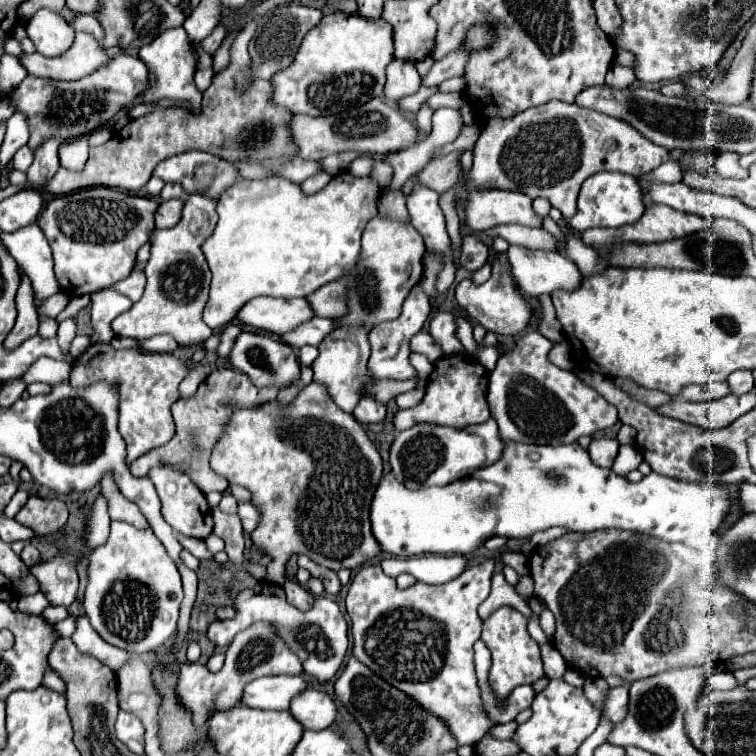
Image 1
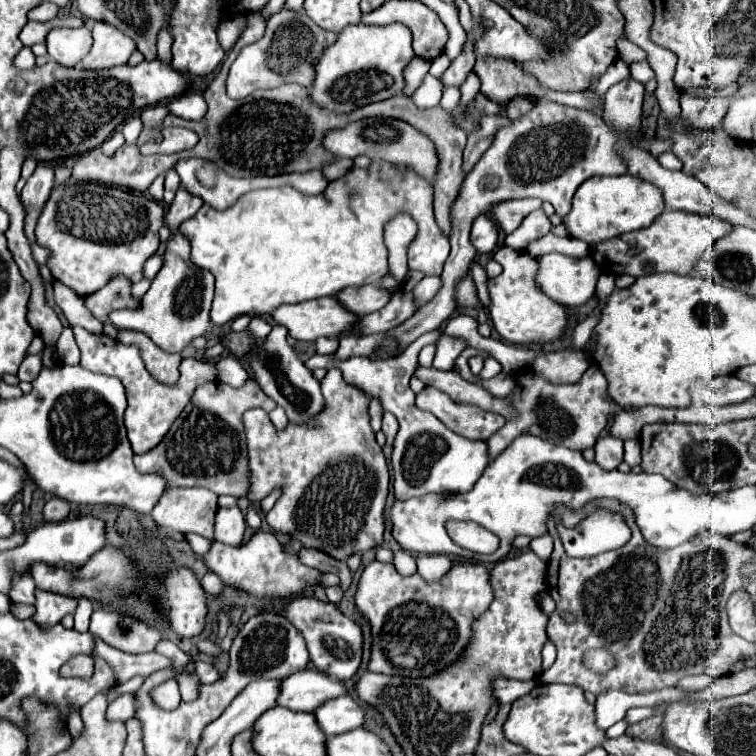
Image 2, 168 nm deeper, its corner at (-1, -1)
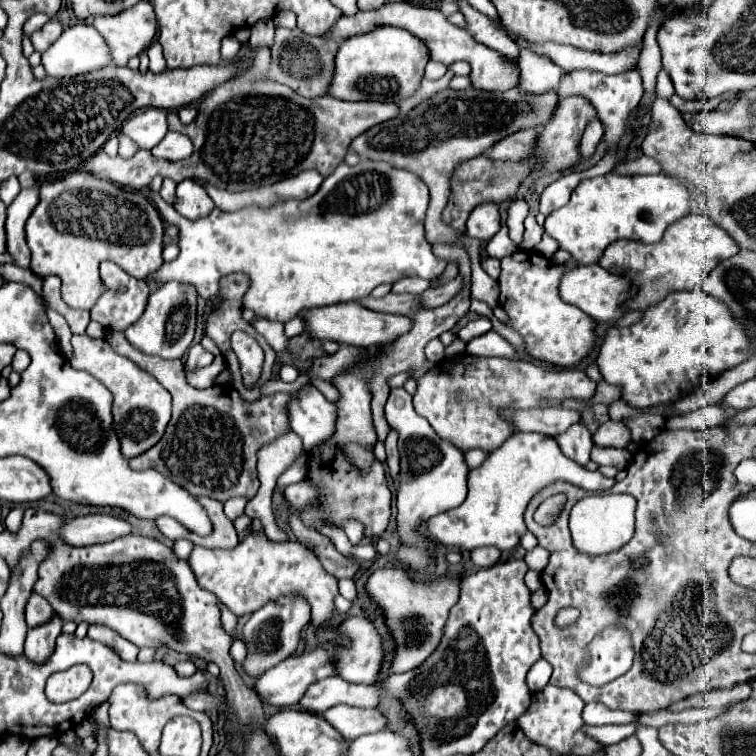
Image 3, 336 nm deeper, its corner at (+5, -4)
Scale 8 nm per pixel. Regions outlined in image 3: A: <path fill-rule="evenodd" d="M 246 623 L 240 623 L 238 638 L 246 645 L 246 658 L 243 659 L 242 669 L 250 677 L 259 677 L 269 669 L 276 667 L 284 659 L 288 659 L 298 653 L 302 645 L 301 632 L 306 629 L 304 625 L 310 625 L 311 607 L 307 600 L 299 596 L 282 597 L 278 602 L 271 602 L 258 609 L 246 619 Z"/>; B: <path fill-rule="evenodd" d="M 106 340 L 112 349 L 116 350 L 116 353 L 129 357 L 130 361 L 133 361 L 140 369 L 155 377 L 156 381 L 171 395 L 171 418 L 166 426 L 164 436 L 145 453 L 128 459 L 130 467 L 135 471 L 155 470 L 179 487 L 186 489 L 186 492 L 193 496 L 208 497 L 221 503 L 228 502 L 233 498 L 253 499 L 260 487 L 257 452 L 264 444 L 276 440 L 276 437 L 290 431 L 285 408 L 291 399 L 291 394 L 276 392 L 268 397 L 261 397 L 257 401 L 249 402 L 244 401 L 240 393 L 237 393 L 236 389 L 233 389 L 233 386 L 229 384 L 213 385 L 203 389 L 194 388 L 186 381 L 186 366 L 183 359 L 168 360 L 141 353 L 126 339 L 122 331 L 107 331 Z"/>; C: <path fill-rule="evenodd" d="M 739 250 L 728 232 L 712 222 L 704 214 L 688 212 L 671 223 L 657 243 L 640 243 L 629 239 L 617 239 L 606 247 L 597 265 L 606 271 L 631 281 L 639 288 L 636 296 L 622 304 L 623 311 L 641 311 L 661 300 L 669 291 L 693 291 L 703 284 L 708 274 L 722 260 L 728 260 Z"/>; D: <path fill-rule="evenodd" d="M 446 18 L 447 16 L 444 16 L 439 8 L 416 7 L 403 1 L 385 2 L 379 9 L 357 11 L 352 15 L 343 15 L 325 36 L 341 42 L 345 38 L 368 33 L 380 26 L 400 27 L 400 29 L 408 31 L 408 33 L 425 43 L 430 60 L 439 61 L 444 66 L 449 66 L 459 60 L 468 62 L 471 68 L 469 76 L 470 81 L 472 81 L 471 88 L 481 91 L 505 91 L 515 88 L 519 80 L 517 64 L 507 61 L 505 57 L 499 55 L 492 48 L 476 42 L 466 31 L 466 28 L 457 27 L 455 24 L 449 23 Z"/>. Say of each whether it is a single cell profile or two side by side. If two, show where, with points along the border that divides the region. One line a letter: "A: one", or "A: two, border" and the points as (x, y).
A: one
B: one
C: one
D: one

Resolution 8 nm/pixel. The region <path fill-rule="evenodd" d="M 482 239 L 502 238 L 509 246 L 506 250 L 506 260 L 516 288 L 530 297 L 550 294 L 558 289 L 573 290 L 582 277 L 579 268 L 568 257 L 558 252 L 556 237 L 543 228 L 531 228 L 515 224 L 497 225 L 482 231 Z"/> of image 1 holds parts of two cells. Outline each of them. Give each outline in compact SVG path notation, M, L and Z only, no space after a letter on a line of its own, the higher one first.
M515 224L497 225L482 231L482 239L502 238L508 245L519 245L530 249L558 250L556 237L543 228L531 228Z
M509 245L506 250L506 260L516 288L530 297L550 294L558 289L573 290L582 277L579 268L568 257L558 250L530 249L519 245Z

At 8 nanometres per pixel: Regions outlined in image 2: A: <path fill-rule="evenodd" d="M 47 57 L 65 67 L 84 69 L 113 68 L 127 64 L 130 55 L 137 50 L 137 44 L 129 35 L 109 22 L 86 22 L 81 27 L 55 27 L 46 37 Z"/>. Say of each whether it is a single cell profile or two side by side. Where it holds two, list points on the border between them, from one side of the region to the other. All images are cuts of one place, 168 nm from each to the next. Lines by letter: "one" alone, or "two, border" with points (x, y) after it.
A: two, border (91, 24), (90, 29), (93, 42), (89, 52), (78, 64), (79, 66)

